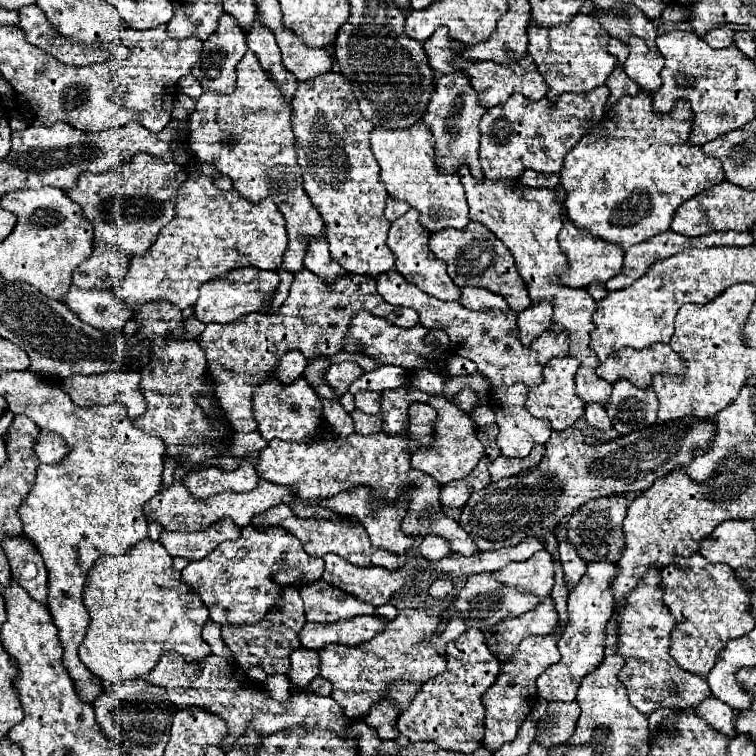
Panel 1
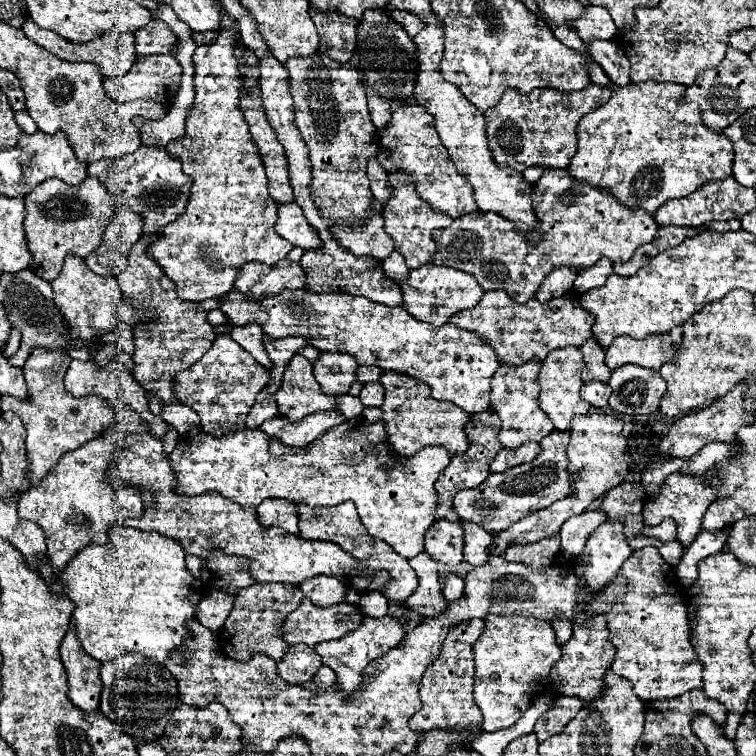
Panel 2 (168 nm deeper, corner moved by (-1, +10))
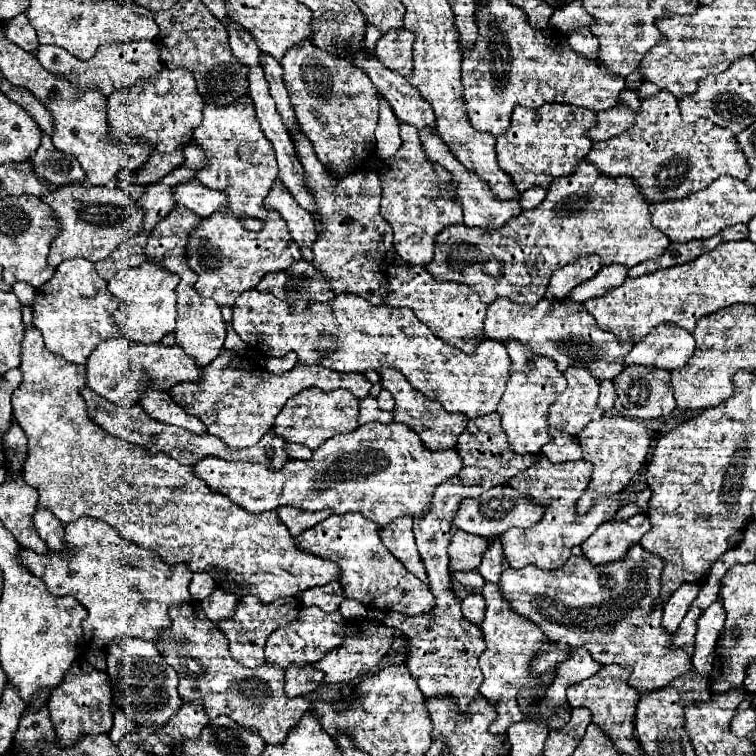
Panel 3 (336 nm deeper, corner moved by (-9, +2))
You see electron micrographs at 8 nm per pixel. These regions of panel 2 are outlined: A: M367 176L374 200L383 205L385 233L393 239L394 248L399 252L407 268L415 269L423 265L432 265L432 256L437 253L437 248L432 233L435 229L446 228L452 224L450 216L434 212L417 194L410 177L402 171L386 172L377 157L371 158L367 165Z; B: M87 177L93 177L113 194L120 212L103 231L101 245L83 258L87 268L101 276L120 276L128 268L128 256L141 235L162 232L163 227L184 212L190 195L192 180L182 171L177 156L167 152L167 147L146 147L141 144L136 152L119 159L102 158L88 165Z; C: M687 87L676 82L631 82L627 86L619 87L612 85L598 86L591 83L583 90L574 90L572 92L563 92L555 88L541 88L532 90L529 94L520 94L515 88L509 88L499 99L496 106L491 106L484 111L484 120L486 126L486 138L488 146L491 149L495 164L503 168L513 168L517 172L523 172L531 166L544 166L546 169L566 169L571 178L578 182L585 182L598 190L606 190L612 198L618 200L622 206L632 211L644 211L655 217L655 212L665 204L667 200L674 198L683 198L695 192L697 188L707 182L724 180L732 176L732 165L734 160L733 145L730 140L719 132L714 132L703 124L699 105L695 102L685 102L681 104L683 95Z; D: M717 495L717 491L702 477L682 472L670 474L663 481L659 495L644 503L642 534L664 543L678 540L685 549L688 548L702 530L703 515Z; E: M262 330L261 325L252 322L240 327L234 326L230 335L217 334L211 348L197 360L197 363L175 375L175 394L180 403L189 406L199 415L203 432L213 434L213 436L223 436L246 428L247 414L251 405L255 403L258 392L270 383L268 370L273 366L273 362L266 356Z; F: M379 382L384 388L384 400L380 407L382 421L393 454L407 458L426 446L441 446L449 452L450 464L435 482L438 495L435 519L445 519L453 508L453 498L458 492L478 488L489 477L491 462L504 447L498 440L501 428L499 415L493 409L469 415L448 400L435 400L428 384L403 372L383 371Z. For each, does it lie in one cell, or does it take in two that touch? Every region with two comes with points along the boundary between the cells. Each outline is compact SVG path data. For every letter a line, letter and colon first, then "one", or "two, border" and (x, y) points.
A: two, border (388, 172), (387, 181), (393, 191), (383, 207)
B: two, border (120, 209), (130, 208), (140, 217), (142, 234)
C: two, border (613, 86), (608, 99), (589, 111), (576, 125), (576, 151), (568, 161), (566, 169)
D: two, border (644, 524), (654, 525), (664, 518), (671, 518), (676, 523), (675, 534), (678, 539)
E: two, border (229, 335), (248, 352), (267, 370)
F: two, border (470, 415), (464, 426), (469, 442), (467, 449), (451, 457)

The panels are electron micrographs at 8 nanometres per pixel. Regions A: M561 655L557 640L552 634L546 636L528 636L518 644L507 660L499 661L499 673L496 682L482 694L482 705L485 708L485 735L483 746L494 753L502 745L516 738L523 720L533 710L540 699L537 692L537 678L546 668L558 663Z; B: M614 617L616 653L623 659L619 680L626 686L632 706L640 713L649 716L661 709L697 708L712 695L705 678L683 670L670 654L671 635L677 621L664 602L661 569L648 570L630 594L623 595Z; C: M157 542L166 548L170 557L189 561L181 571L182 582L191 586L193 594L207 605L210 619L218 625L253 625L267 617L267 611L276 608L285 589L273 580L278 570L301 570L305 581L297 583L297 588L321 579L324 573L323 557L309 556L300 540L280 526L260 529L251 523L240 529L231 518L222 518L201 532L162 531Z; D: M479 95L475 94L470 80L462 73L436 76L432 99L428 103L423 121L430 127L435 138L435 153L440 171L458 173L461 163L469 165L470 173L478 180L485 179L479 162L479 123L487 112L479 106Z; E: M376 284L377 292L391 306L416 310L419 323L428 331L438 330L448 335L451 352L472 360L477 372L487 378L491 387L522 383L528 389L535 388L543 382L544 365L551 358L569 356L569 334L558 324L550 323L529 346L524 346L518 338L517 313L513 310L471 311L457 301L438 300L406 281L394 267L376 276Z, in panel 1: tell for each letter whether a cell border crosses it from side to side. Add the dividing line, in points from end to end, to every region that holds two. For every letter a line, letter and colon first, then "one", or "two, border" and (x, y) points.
A: one
B: one
C: two, border (242, 529), (237, 538), (221, 540), (200, 559), (189, 561)
D: one
E: one

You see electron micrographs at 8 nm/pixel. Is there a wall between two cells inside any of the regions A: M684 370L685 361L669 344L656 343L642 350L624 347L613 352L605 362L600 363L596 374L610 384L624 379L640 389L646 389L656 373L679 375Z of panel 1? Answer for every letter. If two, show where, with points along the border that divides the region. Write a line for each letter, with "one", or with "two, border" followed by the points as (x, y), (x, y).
A: one

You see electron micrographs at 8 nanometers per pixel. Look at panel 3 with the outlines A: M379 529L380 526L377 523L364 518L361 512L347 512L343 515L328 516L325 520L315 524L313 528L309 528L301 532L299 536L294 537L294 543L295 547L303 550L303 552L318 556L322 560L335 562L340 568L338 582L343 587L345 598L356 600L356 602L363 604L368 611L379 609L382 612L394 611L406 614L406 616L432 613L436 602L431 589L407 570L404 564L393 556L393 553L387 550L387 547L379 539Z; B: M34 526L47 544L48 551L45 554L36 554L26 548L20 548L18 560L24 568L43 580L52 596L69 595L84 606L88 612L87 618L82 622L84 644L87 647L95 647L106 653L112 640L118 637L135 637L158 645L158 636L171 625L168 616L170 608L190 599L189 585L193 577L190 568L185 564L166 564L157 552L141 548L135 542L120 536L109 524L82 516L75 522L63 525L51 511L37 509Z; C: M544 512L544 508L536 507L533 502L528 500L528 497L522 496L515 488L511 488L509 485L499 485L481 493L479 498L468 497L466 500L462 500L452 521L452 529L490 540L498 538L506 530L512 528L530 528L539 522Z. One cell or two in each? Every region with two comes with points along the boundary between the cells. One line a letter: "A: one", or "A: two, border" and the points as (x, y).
A: one
B: two, border (64, 525), (63, 548), (60, 551), (48, 551)
C: one

